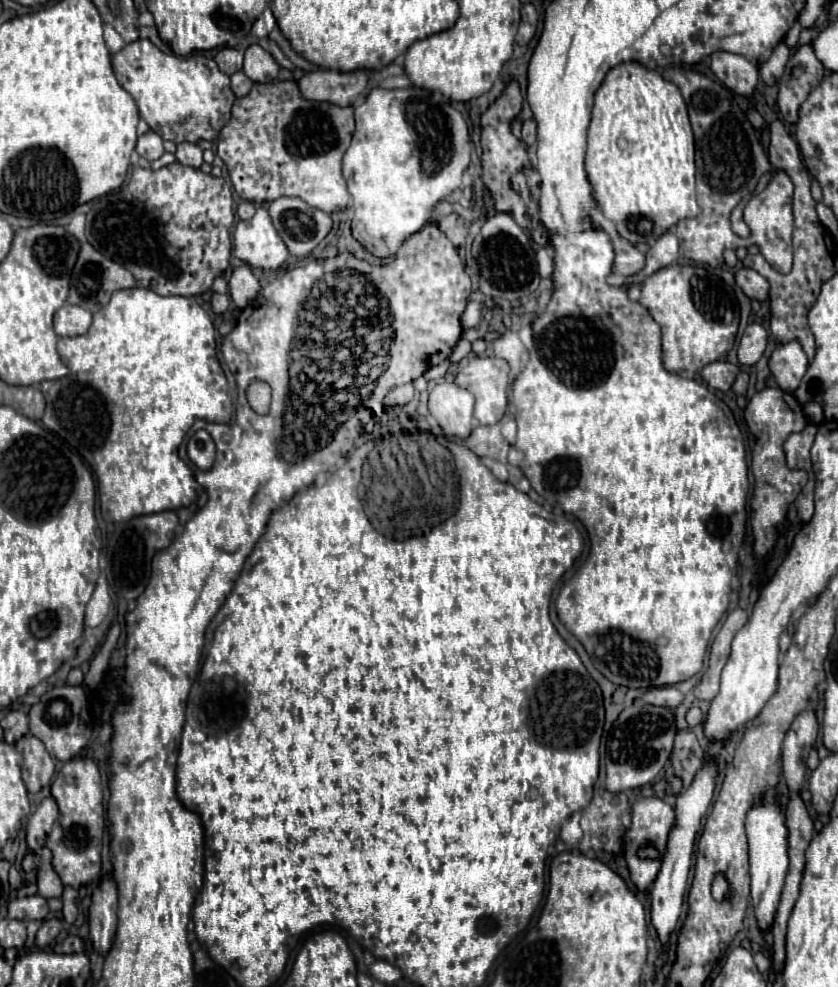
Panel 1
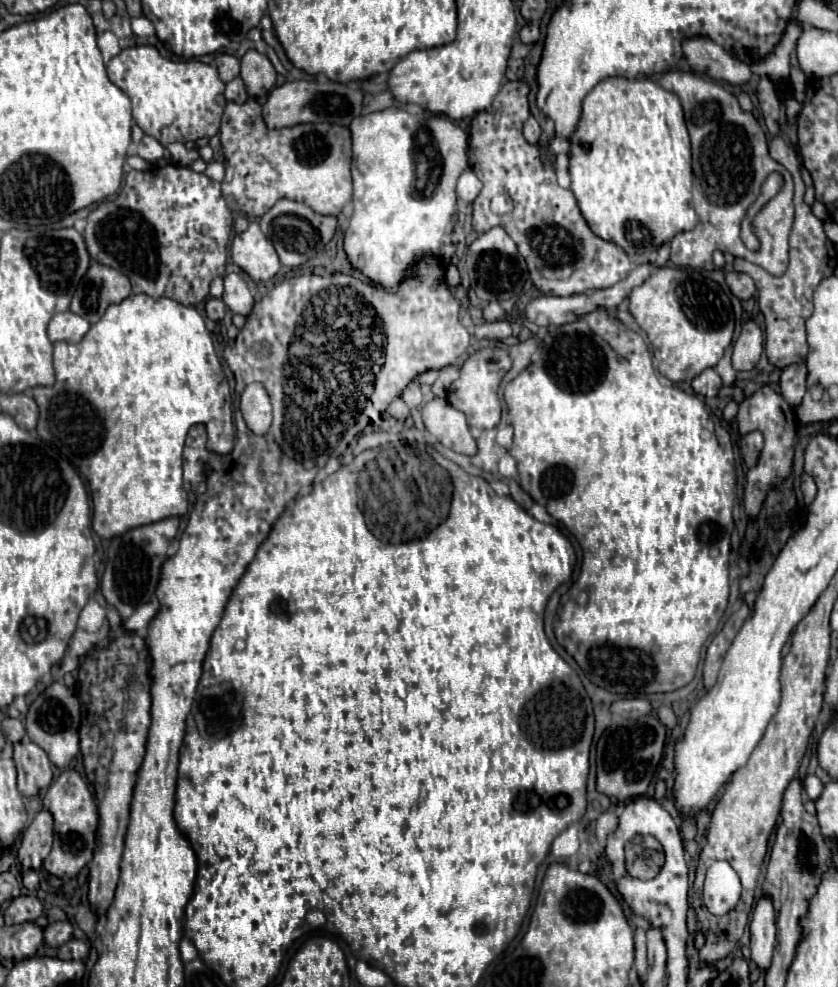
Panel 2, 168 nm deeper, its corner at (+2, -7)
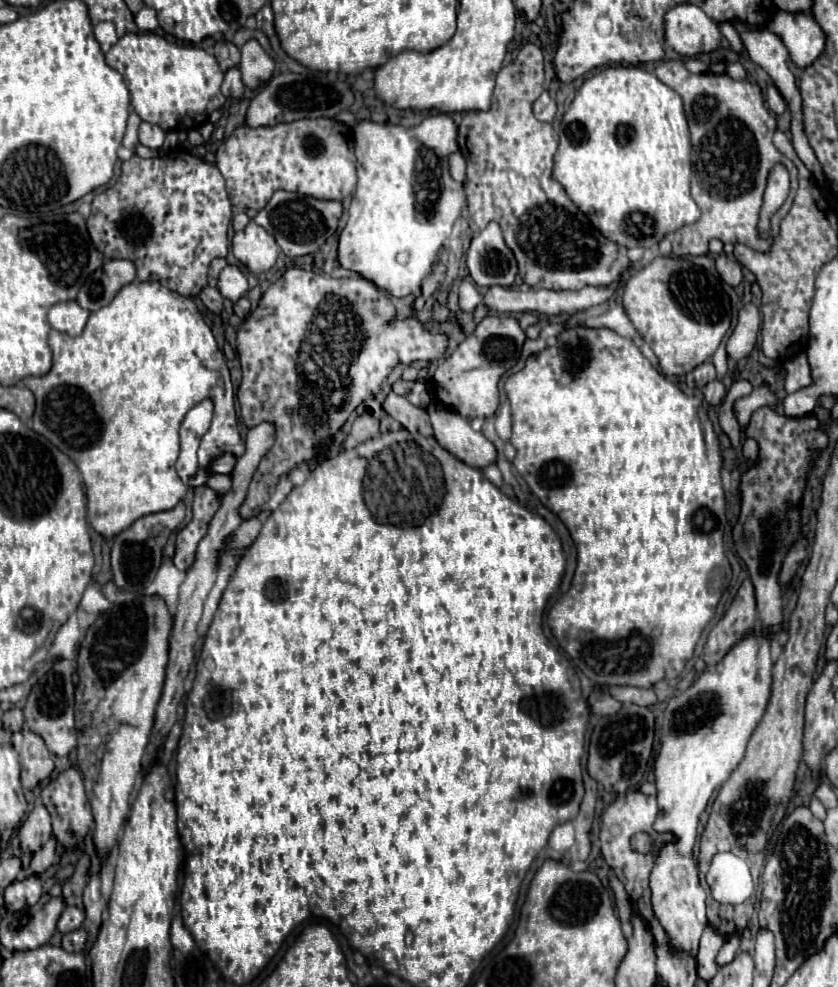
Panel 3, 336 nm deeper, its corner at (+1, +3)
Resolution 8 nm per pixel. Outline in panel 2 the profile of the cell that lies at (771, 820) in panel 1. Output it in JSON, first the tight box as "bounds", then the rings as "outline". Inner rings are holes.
{"bounds":[750,894,776,968],"outline":[[[768,894],[760,896],[756,902],[756,908],[752,912],[750,922],[750,948],[752,948],[752,960],[760,968],[768,968],[772,962],[774,942],[776,942],[776,912],[772,906],[772,898]]]}

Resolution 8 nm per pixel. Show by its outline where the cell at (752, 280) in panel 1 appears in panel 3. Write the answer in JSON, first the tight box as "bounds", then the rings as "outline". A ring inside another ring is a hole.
{"bounds":[715,254,743,286],"outline":[[[719,254],[719,256],[715,256],[715,268],[717,268],[719,276],[721,276],[729,286],[737,286],[737,284],[741,284],[741,280],[743,280],[743,272],[741,272],[739,262],[735,262],[735,260],[727,260],[725,254]]]}

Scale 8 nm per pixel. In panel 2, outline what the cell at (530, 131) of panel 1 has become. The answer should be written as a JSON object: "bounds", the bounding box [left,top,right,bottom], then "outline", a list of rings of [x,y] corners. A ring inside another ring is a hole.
{"bounds":[524,116,540,144],"outline":[[[530,116],[528,120],[526,120],[526,124],[524,124],[524,138],[530,142],[530,144],[536,144],[538,142],[538,138],[540,138],[540,124],[538,124],[538,120],[534,118],[534,116]]]}

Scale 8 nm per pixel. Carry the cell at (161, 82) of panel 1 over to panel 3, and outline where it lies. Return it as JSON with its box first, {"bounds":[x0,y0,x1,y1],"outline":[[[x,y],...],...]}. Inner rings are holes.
{"bounds":[105,32,225,132],"outline":[[[131,32],[119,38],[105,58],[125,78],[131,104],[139,118],[161,126],[165,132],[199,128],[211,112],[225,104],[225,96],[219,90],[223,72],[215,56],[199,46],[181,46],[153,32]]]}

